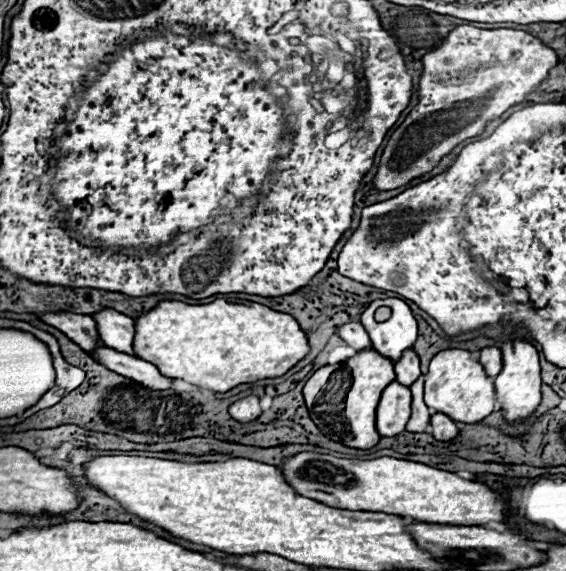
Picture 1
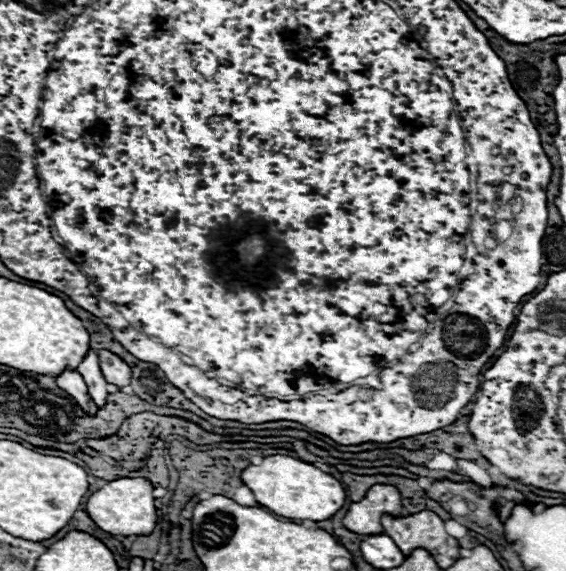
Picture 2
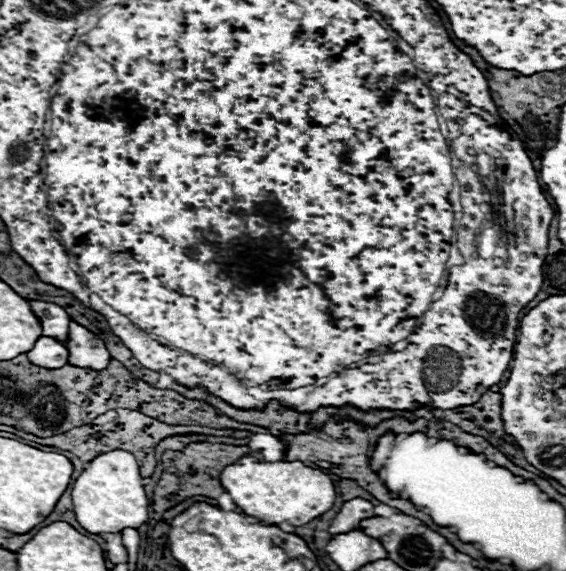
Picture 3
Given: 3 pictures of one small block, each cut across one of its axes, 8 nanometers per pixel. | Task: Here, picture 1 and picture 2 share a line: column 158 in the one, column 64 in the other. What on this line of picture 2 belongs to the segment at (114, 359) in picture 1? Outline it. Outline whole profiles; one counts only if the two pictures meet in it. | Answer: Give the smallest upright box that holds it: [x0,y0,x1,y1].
[56,370,98,416]

